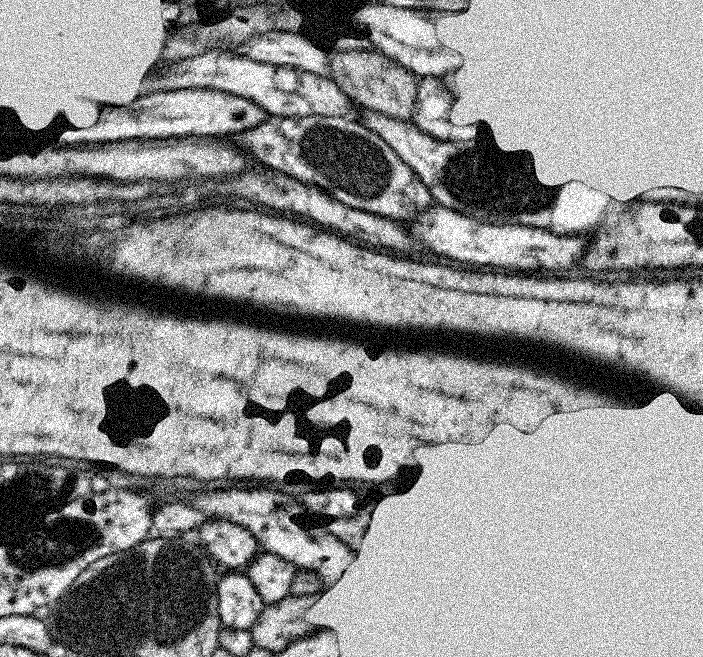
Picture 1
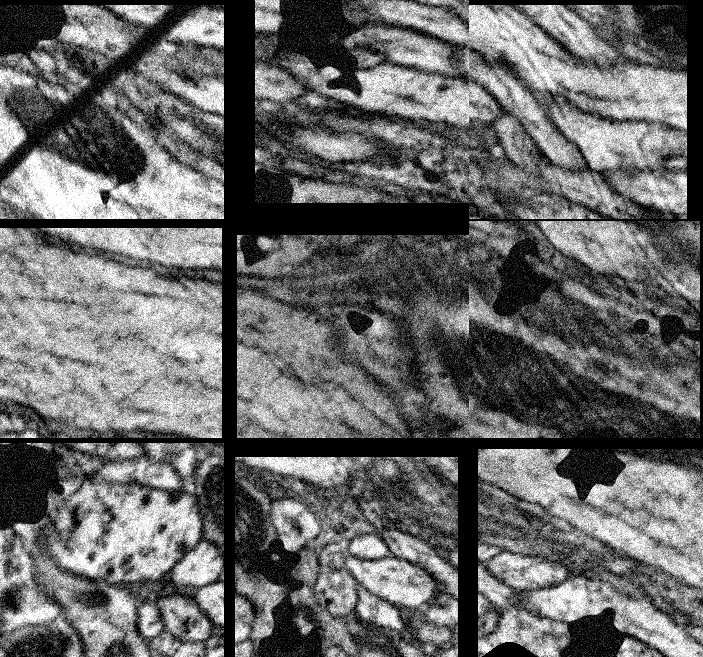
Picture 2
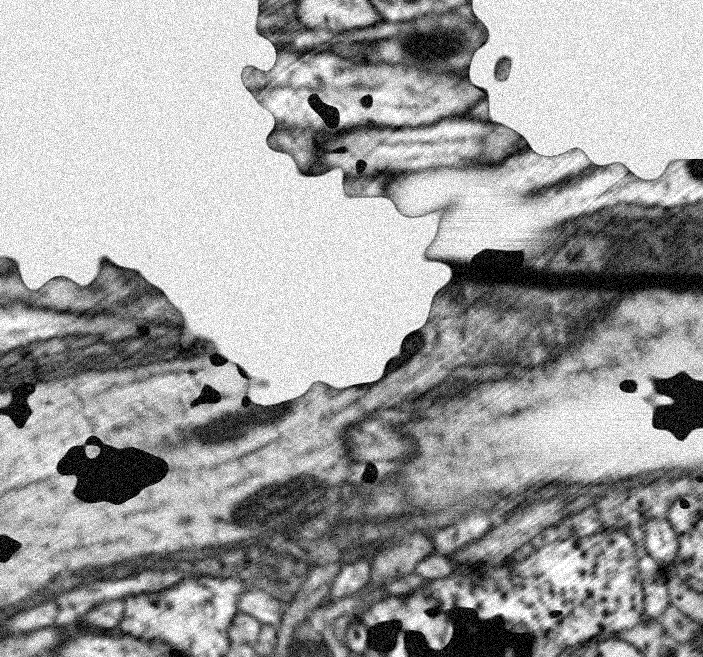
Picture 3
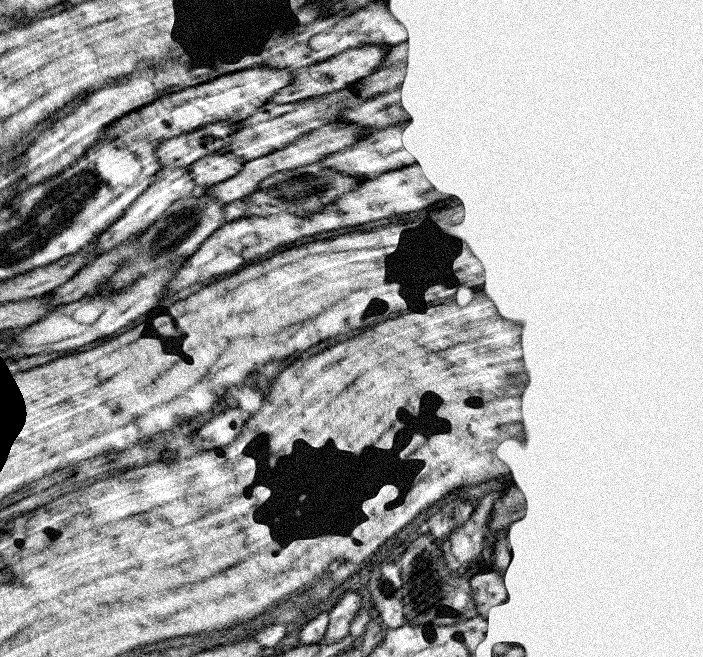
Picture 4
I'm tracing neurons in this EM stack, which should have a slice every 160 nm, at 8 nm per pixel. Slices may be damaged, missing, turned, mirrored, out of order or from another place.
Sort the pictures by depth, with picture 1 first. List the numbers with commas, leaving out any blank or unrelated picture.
1, 4, 2, 3

